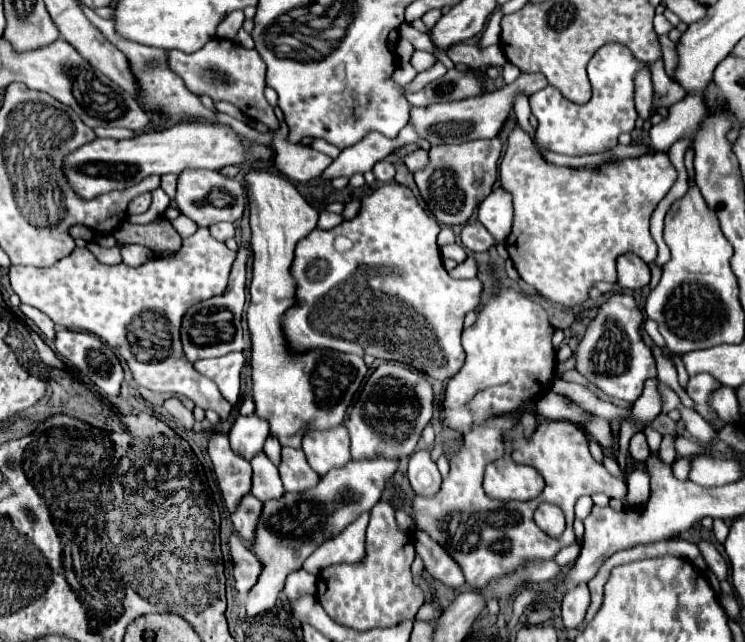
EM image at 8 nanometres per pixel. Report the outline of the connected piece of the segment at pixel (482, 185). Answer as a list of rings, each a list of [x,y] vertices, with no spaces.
[[[481,139],[481,141],[467,141],[459,145],[433,145],[429,151],[429,165],[415,173],[415,183],[427,209],[435,215],[435,219],[443,225],[467,223],[473,209],[483,201],[497,181],[499,157],[503,145],[499,139]]]

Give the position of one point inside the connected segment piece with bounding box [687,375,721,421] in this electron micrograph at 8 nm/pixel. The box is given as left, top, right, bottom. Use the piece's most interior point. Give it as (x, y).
(700, 387)

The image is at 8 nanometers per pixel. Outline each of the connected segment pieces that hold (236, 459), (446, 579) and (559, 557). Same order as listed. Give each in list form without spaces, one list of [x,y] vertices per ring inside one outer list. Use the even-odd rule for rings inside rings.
[[[213,433],[209,437],[207,451],[213,461],[217,483],[227,503],[227,509],[233,511],[239,499],[251,489],[251,465],[231,451],[225,433]]]
[[[415,531],[415,551],[421,555],[425,569],[431,573],[435,581],[441,581],[455,591],[465,585],[463,571],[459,571],[459,563],[439,545],[435,539],[431,539],[429,533]]]
[[[573,543],[573,545],[569,545],[569,547],[563,547],[553,559],[555,559],[555,561],[563,561],[563,563],[559,563],[559,565],[567,567],[567,565],[571,565],[571,563],[577,559],[577,555],[579,555],[579,545]]]

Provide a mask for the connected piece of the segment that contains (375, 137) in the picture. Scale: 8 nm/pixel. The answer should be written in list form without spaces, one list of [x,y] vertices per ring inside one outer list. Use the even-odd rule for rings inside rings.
[[[407,125],[403,129],[403,133],[399,133],[397,139],[387,139],[381,133],[371,131],[357,145],[343,149],[341,155],[323,171],[323,177],[333,179],[333,177],[339,177],[339,175],[351,177],[353,173],[367,173],[367,171],[373,169],[373,165],[377,161],[383,161],[393,149],[397,149],[405,143],[413,143],[413,141],[417,141],[421,145],[421,149],[429,149],[427,141],[419,139],[411,125]]]

